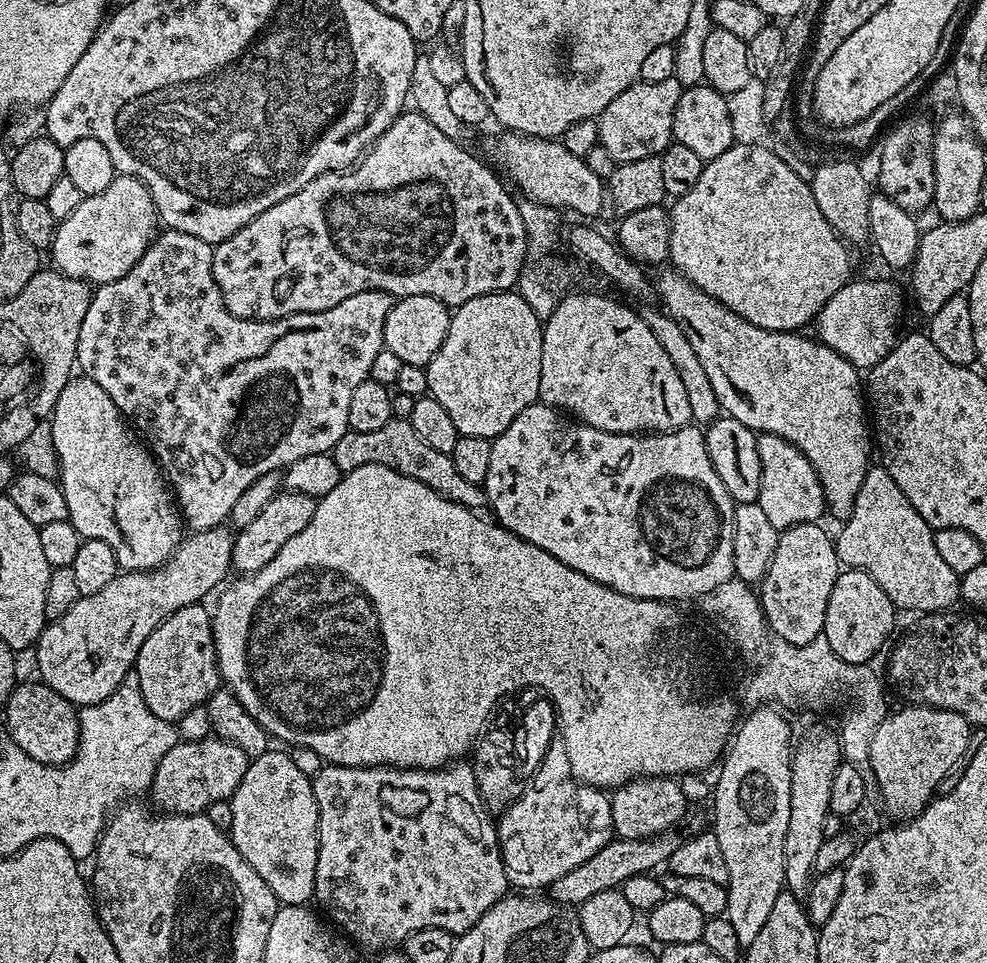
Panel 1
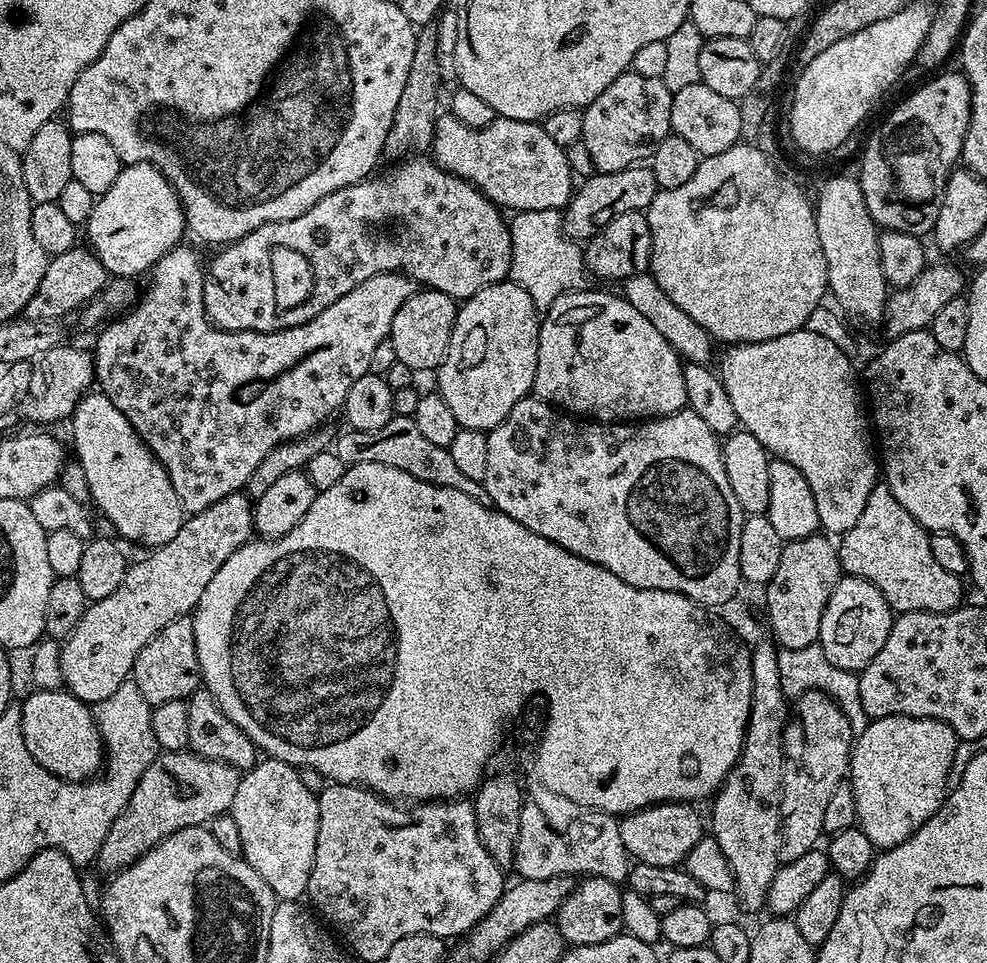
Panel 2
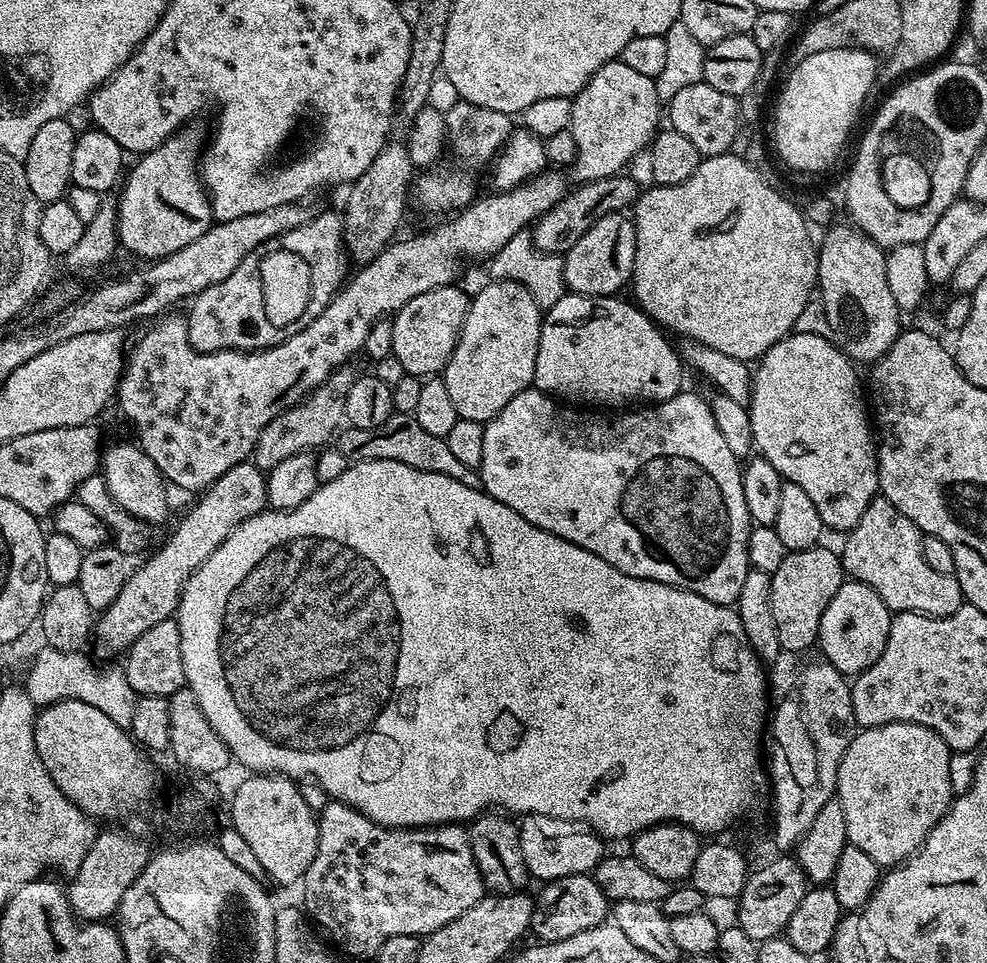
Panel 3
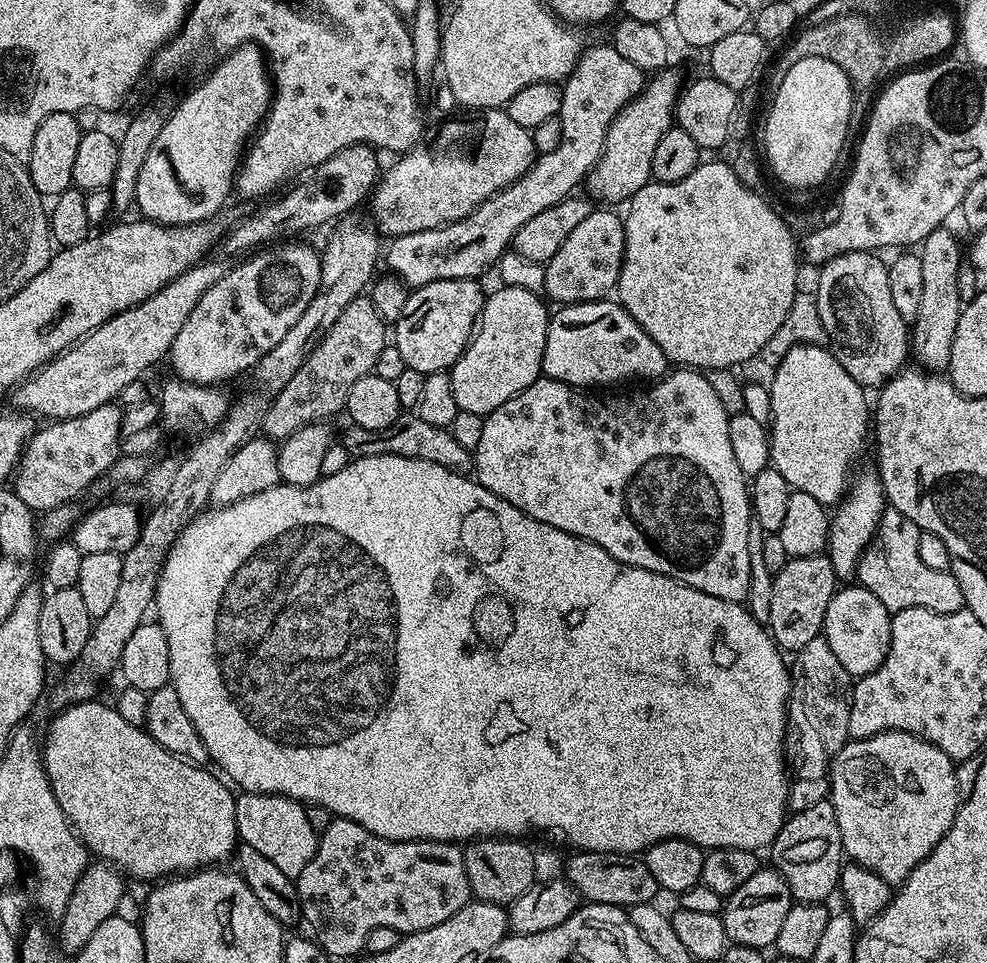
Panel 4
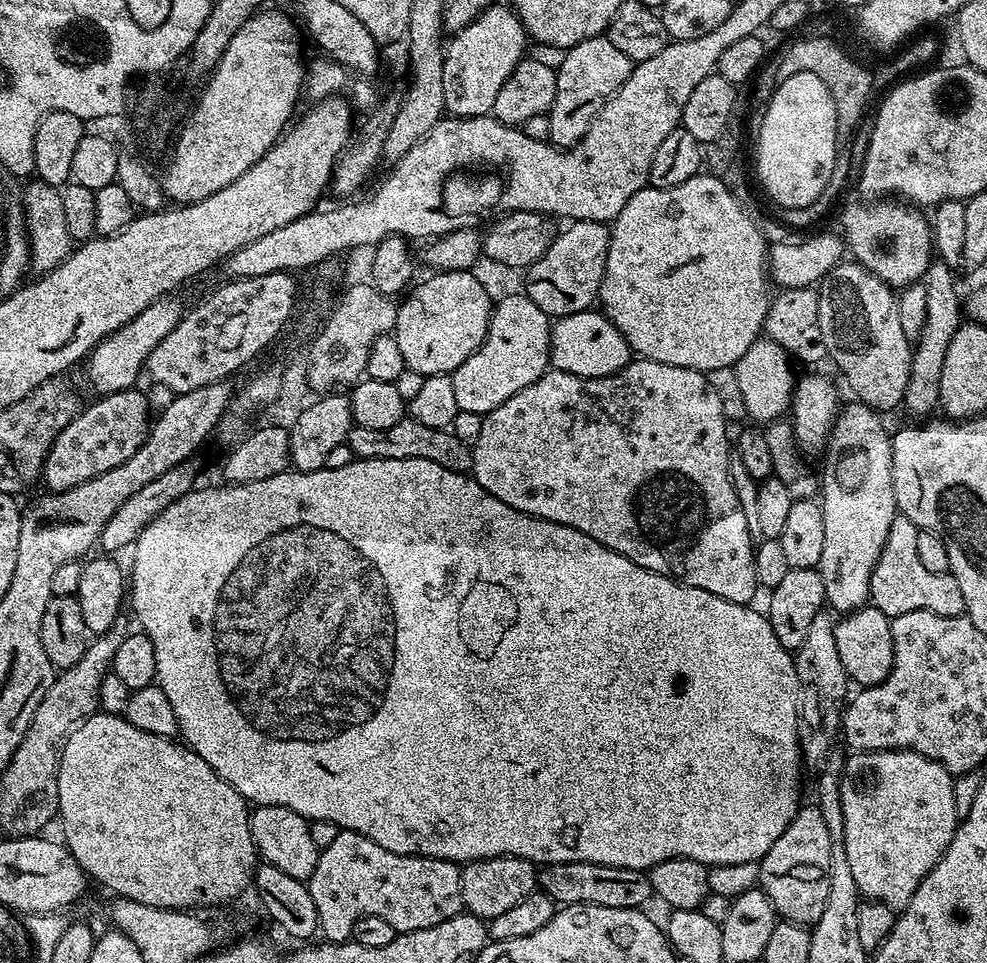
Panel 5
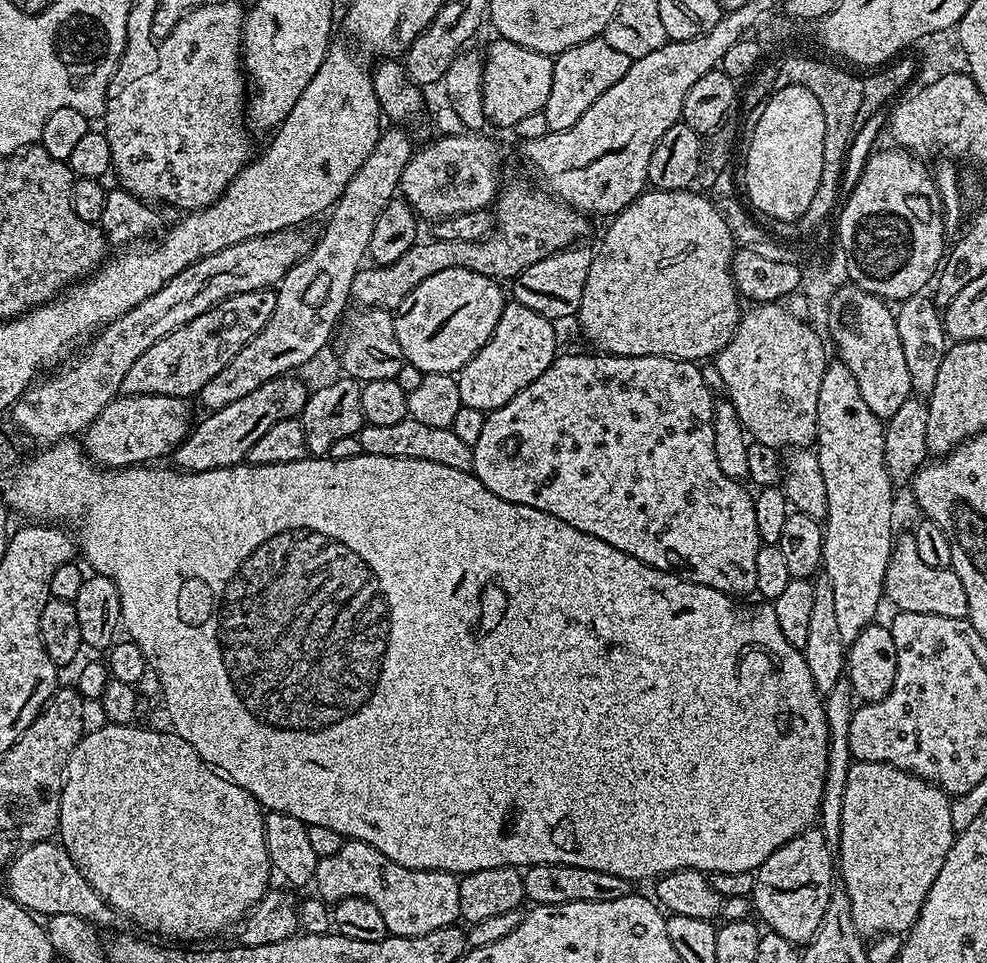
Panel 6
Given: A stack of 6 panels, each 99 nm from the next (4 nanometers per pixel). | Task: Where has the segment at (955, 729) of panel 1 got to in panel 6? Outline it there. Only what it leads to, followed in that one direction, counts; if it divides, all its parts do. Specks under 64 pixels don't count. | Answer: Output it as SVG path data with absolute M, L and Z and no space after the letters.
M858 760L852 763L846 774L846 795L842 798L842 834L840 835L840 850L838 853L838 880L846 890L850 898L850 914L854 914L854 926L860 932L861 937L875 938L885 936L888 932L904 934L915 924L922 906L926 902L926 894L930 894L930 886L934 886L934 878L938 878L938 870L946 862L946 854L950 854L954 833L950 822L950 806L952 800L947 792L928 784L922 778L918 778L909 772L898 770L889 764L882 762L866 762Z

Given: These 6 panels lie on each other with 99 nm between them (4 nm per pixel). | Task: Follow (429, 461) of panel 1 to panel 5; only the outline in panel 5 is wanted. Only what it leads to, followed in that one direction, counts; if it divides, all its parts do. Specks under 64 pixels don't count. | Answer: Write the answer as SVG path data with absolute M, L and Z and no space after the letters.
M405 418L394 422L386 430L366 430L352 427L346 443L350 446L353 457L357 460L405 460L406 458L426 458L446 466L446 470L467 473L472 466L472 450L469 445L458 442L453 432L446 428L422 426L422 422Z

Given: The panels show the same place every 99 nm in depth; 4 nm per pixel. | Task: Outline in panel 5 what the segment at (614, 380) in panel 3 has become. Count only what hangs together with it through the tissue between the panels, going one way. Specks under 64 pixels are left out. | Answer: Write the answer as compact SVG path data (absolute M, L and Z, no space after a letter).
M589 310L559 317L552 324L548 359L557 372L578 374L582 378L602 378L622 370L633 359L632 347L622 338L600 310Z

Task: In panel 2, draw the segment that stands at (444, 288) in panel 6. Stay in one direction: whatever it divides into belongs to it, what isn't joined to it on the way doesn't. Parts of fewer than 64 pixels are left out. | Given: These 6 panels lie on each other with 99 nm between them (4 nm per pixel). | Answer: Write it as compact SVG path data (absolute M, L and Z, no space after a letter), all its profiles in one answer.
M417 290L394 314L390 342L397 360L406 362L413 373L420 374L427 368L435 369L444 361L452 327L456 321L457 301L435 290Z

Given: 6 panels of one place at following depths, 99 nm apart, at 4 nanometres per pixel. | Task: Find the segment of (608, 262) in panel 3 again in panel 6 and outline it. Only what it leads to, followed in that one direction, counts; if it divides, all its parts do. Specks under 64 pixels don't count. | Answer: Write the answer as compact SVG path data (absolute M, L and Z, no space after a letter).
M584 246L563 248L561 252L550 254L550 258L542 258L542 262L534 262L534 266L526 266L526 270L511 281L511 299L522 306L530 306L534 314L542 314L553 322L575 317L582 306L582 290L586 290L594 255L593 249L580 247Z

